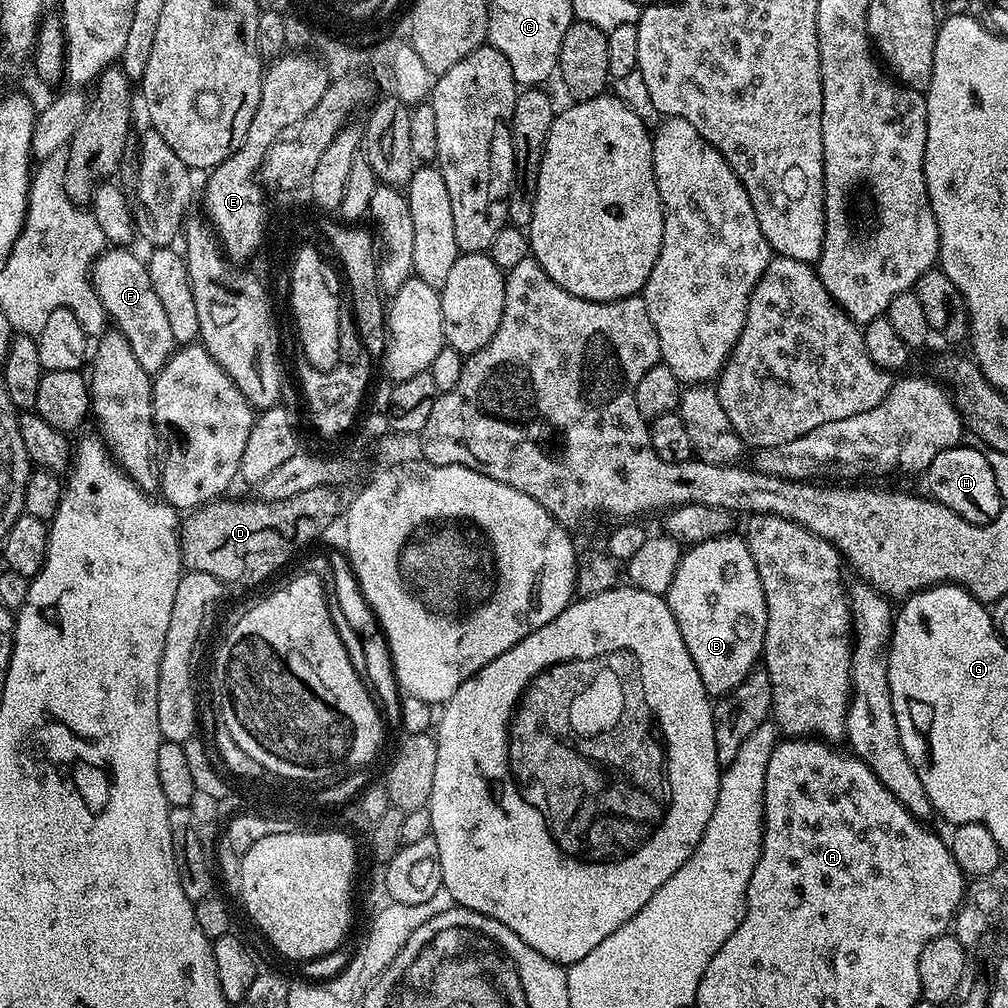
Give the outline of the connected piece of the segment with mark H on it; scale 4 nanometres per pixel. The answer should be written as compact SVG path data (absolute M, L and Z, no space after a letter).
M964 447L942 450L942 454L938 454L934 462L930 462L926 470L929 488L927 491L931 499L954 510L954 514L958 514L966 522L989 524L994 518L998 518L1002 507L998 482L994 482L994 470L990 470L990 462L986 462L983 451L979 447L976 447L977 449Z

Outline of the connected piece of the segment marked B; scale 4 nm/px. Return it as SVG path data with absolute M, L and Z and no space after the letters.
M725 534L691 545L681 555L680 564L666 593L668 608L678 622L682 642L686 642L686 650L690 650L690 658L694 658L694 666L698 666L702 686L706 686L712 698L733 692L748 677L761 659L766 638L768 607L762 594L762 582L758 578L758 566L754 566L747 539L743 535L736 535Z

